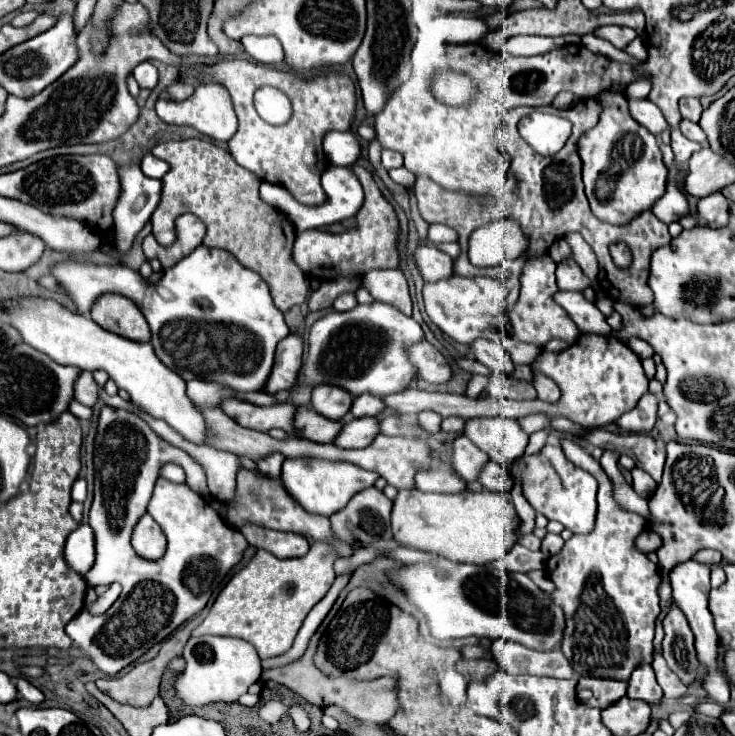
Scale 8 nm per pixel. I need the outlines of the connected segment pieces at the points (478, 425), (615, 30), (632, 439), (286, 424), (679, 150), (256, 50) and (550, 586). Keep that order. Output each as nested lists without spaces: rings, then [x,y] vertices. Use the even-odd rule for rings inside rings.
[[[471,418],[465,422],[463,434],[497,464],[523,456],[529,442],[529,434],[521,430],[517,418]]]
[[[615,24],[599,26],[593,34],[609,40],[615,48],[625,48],[625,46],[629,46],[629,42],[633,42],[635,36],[637,36],[637,32],[635,32],[633,28],[629,28],[629,26],[615,26]]]
[[[591,430],[587,440],[593,446],[603,450],[617,450],[619,454],[627,454],[637,460],[637,466],[651,474],[655,482],[661,482],[663,464],[665,464],[665,450],[657,446],[657,442],[649,434],[613,434],[607,430]]]
[[[227,398],[221,402],[221,410],[245,428],[253,428],[259,432],[269,432],[271,428],[281,428],[287,434],[293,434],[293,438],[301,438],[297,434],[297,428],[293,426],[295,406],[289,402],[277,404],[277,406],[255,406],[251,402],[243,402],[239,398]]]
[[[679,128],[671,130],[671,146],[673,146],[673,152],[675,152],[675,160],[681,162],[681,164],[687,162],[691,158],[691,154],[701,148],[701,144],[685,138]]]
[[[245,36],[241,43],[244,51],[261,64],[281,64],[283,62],[283,46],[274,36]]]
[[[537,570],[537,572],[531,572],[529,574],[529,578],[541,588],[541,590],[545,590],[547,594],[551,594],[553,590],[555,590],[555,584],[549,580],[549,576],[547,576],[547,572],[545,570]]]

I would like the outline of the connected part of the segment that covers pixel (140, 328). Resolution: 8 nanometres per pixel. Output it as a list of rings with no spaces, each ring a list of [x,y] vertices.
[[[108,293],[97,298],[91,308],[91,318],[105,330],[135,342],[147,342],[151,336],[139,306],[122,295]]]

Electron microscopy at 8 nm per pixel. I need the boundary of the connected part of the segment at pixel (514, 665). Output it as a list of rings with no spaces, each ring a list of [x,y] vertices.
[[[497,640],[491,648],[497,664],[509,674],[535,674],[535,676],[555,676],[573,678],[573,666],[561,650],[537,652],[515,642]]]

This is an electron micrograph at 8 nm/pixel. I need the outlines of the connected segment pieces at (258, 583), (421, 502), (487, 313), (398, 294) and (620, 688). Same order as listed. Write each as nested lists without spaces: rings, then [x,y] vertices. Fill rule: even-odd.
[[[316,541],[301,558],[281,560],[267,550],[257,550],[251,562],[241,568],[219,592],[207,618],[193,630],[193,634],[243,638],[255,646],[261,660],[285,654],[291,648],[309,610],[331,588],[335,580],[333,562],[337,558],[337,552],[326,552],[326,547],[318,547]]]
[[[399,490],[391,514],[393,536],[403,544],[425,552],[441,554],[455,562],[487,564],[507,554],[517,544],[517,512],[509,494],[503,492],[457,492],[431,494],[413,490]]]
[[[453,274],[451,278],[443,278],[437,282],[425,282],[423,300],[429,318],[453,340],[461,344],[471,344],[477,338],[489,336],[493,332],[505,332],[509,326],[509,318],[505,316],[505,298],[507,288],[497,278],[477,276],[463,278]]]
[[[369,270],[369,274],[363,276],[363,288],[367,288],[375,300],[393,304],[407,316],[411,314],[411,296],[401,270]]]
[[[579,678],[579,688],[589,688],[593,696],[587,700],[589,706],[607,708],[609,704],[617,702],[617,698],[623,698],[627,692],[627,682],[617,682],[611,678]]]

